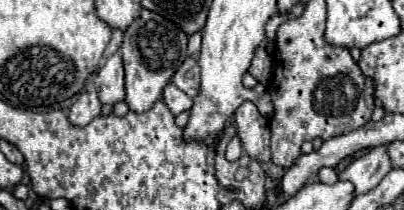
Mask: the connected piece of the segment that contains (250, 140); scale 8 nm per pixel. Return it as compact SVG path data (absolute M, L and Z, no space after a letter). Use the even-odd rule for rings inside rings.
M243 102L235 112L237 136L241 138L241 146L247 156L265 164L271 160L269 152L269 122L263 118L253 102Z

